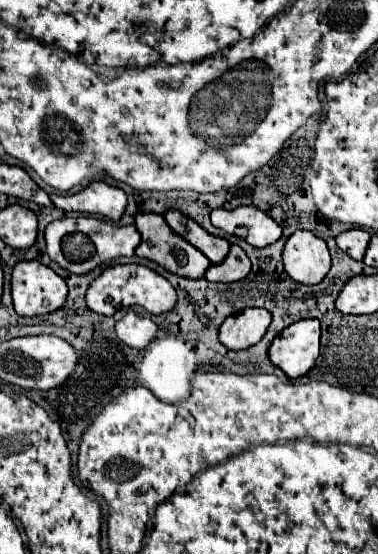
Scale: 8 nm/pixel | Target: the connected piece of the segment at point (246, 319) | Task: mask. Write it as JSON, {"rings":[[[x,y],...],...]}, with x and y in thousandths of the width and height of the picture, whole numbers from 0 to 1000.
{"rings":[[[651,556],[614,567],[582,588],[582,617],[603,632],[646,632],[688,617],[714,588],[714,563],[698,556]]]}

